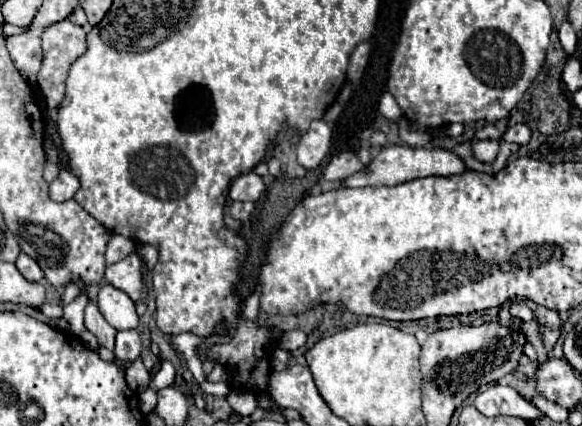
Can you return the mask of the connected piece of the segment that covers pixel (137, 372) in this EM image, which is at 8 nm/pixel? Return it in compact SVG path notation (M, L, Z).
M141 357L125 370L125 379L129 387L138 394L143 393L149 387L151 374L145 368Z

